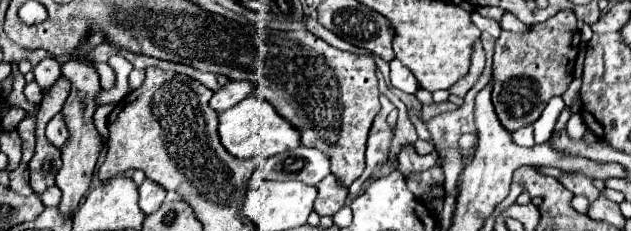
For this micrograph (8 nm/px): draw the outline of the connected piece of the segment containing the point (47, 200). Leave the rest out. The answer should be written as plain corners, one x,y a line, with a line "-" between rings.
50,186
42,196
40,196
40,200
42,200
42,204
44,206
58,206
60,204
60,190
56,188
56,186

